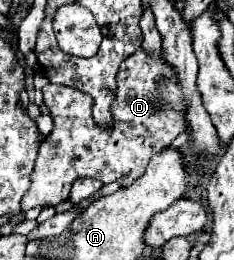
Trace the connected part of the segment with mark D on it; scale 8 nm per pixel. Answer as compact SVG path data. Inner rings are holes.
M138 49L132 57L128 57L128 61L124 61L124 65L120 65L120 73L116 79L118 79L118 93L116 93L116 105L114 105L116 125L112 129L96 129L96 125L92 121L92 97L88 97L86 93L66 87L66 85L54 85L54 83L48 83L42 89L46 107L52 111L54 129L44 141L44 157L36 159L36 167L32 173L32 185L30 185L28 193L24 195L22 211L28 211L30 207L46 207L46 205L56 207L60 201L68 199L72 183L80 177L98 179L102 183L116 181L122 187L128 187L142 175L142 171L146 169L146 165L154 153L168 147L182 131L186 131L186 127L188 127L186 99L184 99L176 69L164 61L162 53L150 55L144 49Z

